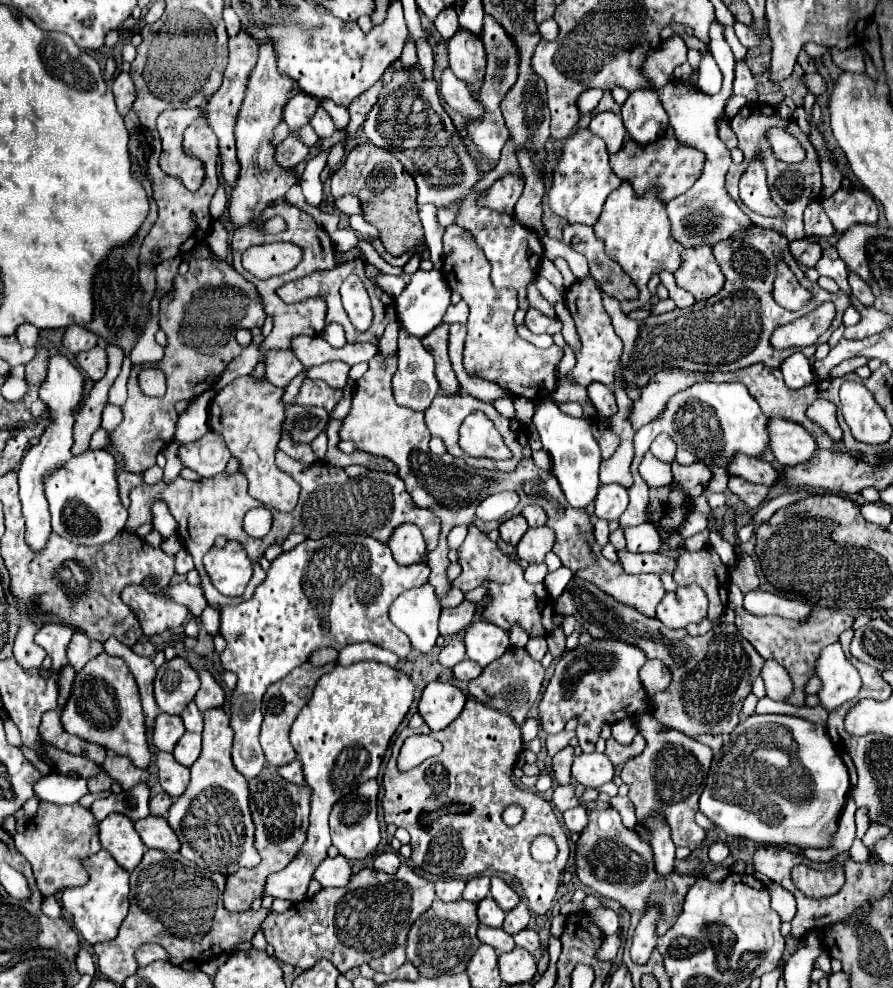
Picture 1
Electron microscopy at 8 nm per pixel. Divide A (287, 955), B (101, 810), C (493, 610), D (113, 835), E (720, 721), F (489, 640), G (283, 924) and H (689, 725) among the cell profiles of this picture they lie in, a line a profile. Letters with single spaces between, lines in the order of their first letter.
A G
B
C
D
E H
F

